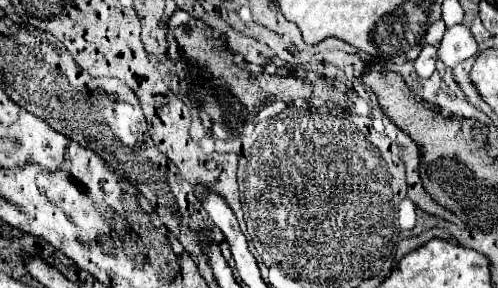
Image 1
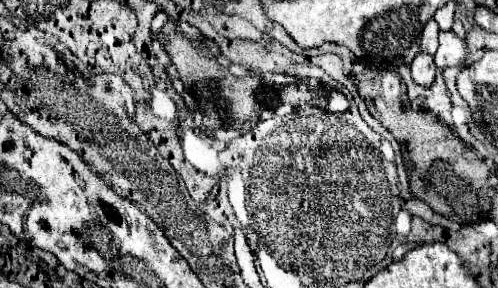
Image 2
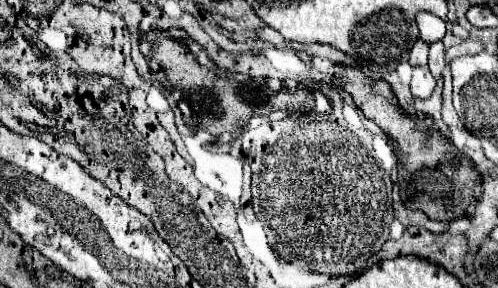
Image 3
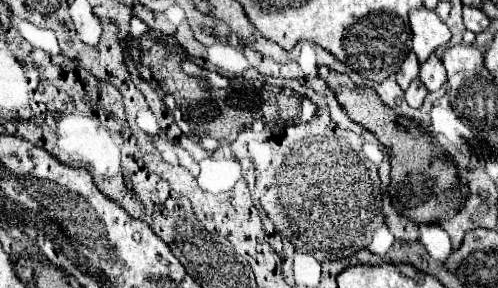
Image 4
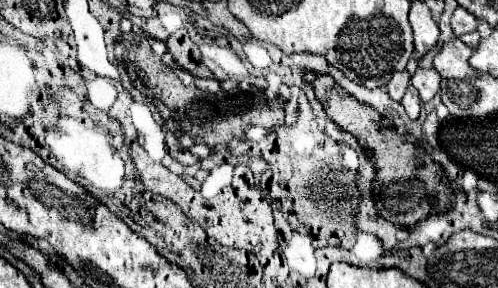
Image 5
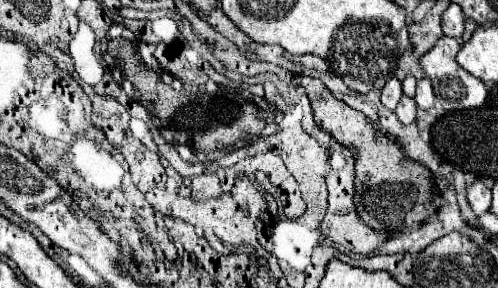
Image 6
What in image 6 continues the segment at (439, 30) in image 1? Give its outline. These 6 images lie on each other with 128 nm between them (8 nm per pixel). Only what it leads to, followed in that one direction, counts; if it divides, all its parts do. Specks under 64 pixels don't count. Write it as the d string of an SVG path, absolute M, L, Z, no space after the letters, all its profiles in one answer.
M396 78L388 80L386 86L384 86L382 92L380 92L382 104L384 104L388 110L394 110L396 104L400 102L400 98L402 98L402 86L400 86L400 82L398 82Z

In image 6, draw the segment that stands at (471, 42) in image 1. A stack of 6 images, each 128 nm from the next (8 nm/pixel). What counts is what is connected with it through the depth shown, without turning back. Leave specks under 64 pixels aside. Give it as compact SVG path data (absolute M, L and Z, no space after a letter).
M420 80L416 86L416 104L418 108L430 110L434 104L434 92L432 92L432 84L428 84L428 80Z

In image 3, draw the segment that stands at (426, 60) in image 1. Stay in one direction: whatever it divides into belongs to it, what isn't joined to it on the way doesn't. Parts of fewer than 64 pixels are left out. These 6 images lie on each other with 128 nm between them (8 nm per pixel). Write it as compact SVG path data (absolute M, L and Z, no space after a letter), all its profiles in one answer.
M428 66L424 68L414 68L412 70L412 82L410 82L410 92L414 98L428 98L434 92L436 80L432 80L432 74L428 72Z

